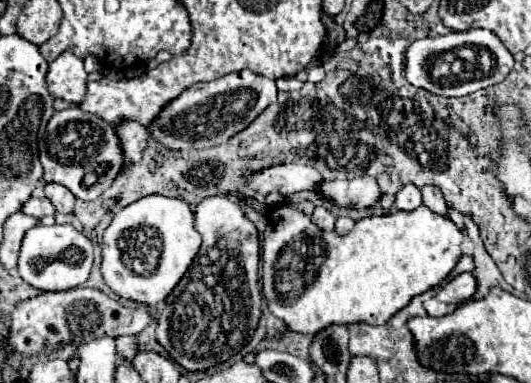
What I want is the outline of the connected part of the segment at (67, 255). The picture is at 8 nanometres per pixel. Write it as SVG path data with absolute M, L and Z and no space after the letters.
M71 224L35 226L25 232L19 254L19 276L37 290L59 292L81 286L93 266L93 244Z

